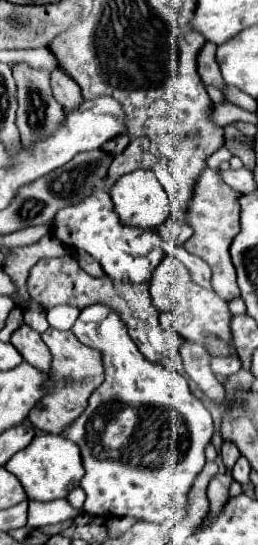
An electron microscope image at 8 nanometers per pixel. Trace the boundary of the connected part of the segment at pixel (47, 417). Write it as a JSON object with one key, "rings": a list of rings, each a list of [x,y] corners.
{"rings":[[[46,329],[42,333],[42,341],[46,343],[46,347],[50,349],[50,355],[52,355],[52,365],[50,365],[52,377],[56,377],[56,381],[60,381],[60,377],[72,377],[72,385],[68,385],[68,389],[60,389],[56,385],[56,393],[50,393],[48,397],[44,397],[44,401],[40,401],[40,405],[36,405],[36,409],[32,409],[28,419],[40,431],[62,433],[70,423],[74,423],[84,413],[84,409],[88,407],[88,397],[92,395],[92,391],[96,387],[102,385],[102,381],[104,381],[102,353],[82,345],[74,337],[72,331]]]}

